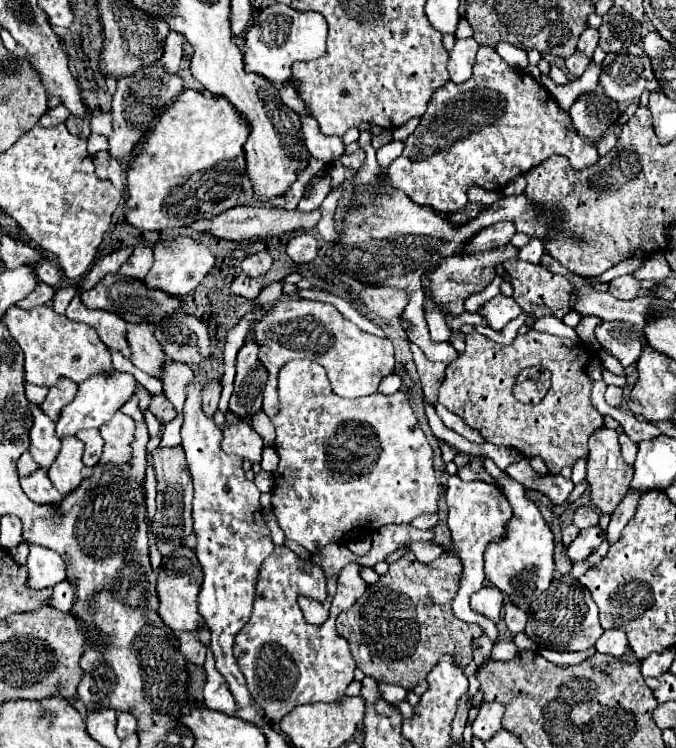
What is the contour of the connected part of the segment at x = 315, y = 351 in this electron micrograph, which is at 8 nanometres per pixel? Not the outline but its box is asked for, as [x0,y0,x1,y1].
[252,300,394,416]

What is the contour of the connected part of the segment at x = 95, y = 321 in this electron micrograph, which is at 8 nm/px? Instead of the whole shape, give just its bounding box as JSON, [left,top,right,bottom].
[66,294,130,358]

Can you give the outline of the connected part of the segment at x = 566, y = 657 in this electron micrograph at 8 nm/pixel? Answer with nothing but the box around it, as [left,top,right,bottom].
[540,647,596,666]

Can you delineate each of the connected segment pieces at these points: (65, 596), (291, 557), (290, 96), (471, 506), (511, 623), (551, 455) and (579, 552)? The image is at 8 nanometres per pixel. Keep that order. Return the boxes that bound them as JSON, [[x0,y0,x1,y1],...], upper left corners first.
[[48,580,74,612],[234,546,368,722],[278,86,306,116],[446,476,510,642],[504,602,526,634],[438,330,604,474],[566,526,602,562]]

